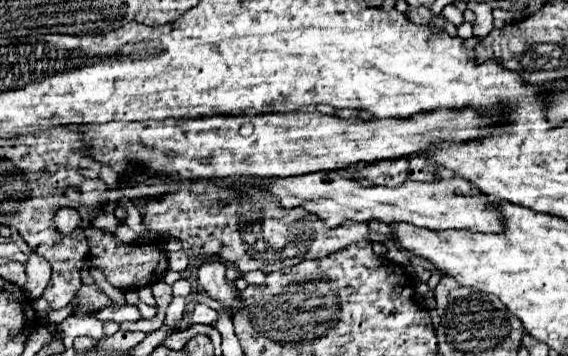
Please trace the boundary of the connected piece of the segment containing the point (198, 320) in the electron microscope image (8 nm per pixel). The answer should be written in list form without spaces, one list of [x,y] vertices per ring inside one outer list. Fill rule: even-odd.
[[[197,304],[195,310],[191,312],[191,322],[195,322],[195,324],[213,324],[213,322],[217,322],[217,318],[219,318],[219,314],[213,308],[203,306],[203,304]]]

